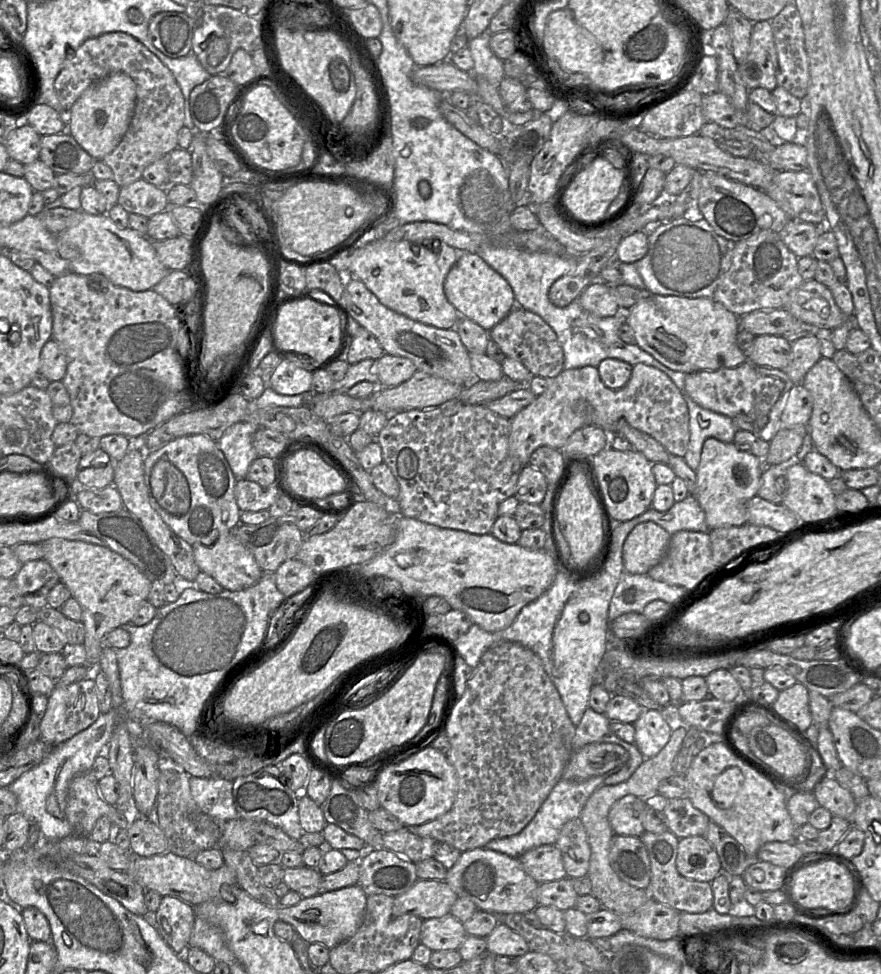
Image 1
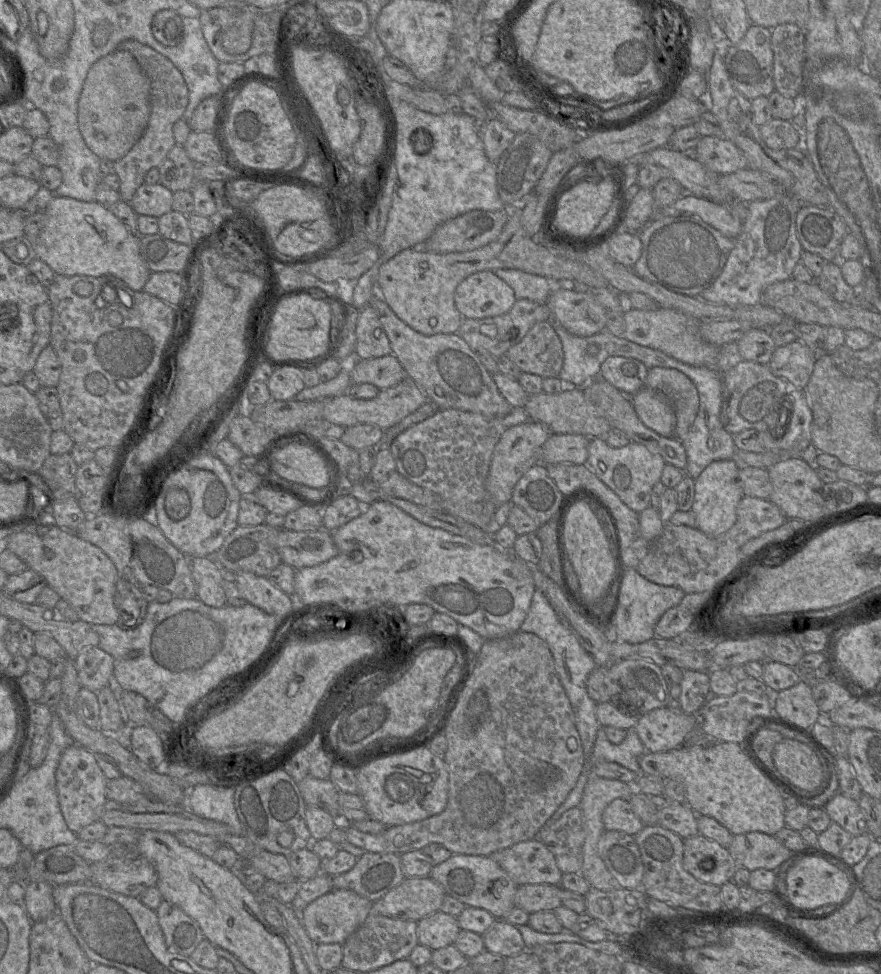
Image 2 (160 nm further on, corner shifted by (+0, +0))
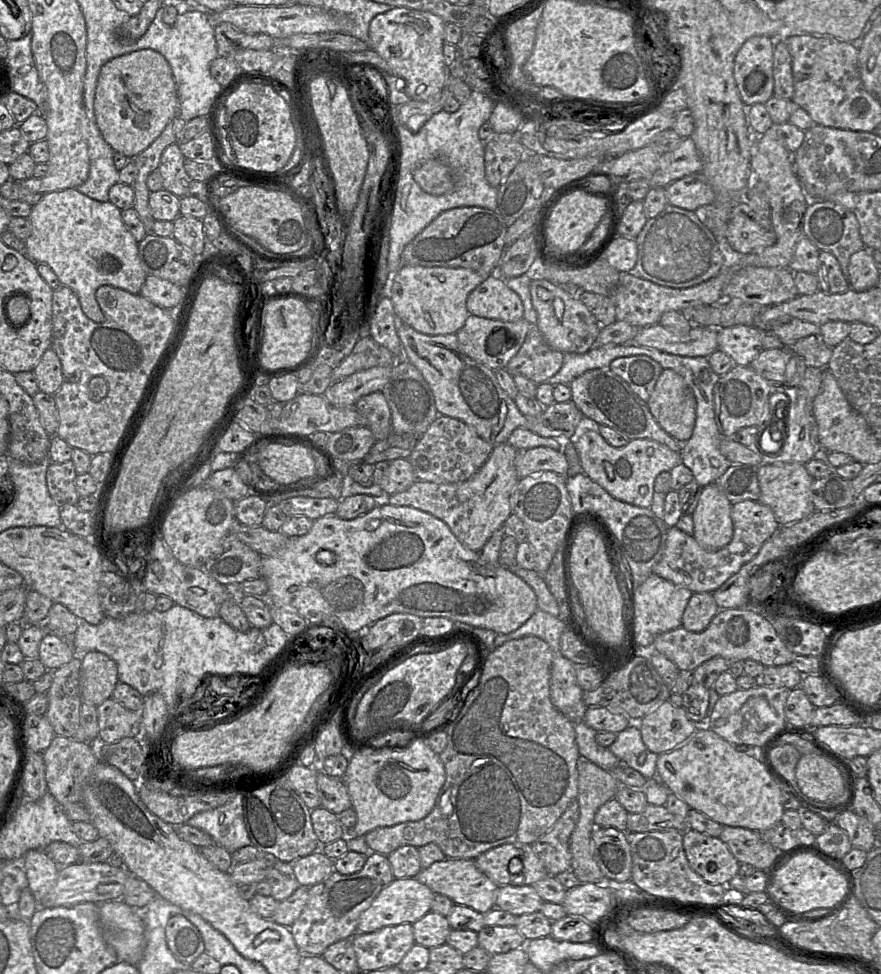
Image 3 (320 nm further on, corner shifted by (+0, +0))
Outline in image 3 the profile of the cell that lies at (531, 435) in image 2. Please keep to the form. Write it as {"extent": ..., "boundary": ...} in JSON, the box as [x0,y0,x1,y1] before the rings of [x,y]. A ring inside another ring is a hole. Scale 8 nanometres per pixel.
{"extent":[389,442,519,552],"boundary":[[[508,442],[494,446],[483,466],[468,480],[454,483],[434,483],[416,481],[407,490],[389,496],[389,504],[410,506],[427,512],[448,525],[452,533],[469,549],[480,552],[492,534],[501,528],[510,516],[510,495],[515,489],[519,476],[515,468],[515,458],[519,450]]]}

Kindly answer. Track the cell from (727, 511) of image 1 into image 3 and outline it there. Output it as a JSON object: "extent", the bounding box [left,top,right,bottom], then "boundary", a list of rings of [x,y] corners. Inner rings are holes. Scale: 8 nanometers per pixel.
{"extent":[692,483,732,551],"boundary":[[[715,483],[702,488],[692,519],[693,537],[704,550],[718,551],[732,540],[731,507],[731,502]]]}

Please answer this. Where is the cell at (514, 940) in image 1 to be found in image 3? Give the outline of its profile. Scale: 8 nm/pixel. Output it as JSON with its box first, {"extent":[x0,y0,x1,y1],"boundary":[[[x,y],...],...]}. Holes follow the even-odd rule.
{"extent":[478,926,526,955],"boundary":[[[485,926],[478,932],[478,947],[490,955],[507,953],[525,945],[526,939],[516,927]]]}

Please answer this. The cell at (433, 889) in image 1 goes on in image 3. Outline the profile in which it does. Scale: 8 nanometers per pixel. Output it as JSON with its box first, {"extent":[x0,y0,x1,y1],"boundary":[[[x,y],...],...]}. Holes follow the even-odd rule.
{"extent":[357,878,435,933],"boundary":[[[395,878],[359,917],[357,932],[370,933],[385,926],[413,924],[431,911],[435,893],[415,878]]]}

